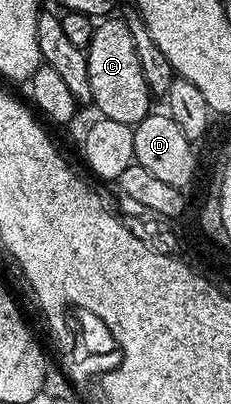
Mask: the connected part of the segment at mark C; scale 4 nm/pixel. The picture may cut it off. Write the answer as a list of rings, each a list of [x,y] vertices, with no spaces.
[[[107,17],[95,23],[95,32],[85,48],[89,67],[90,102],[95,103],[98,114],[105,119],[125,122],[130,125],[141,122],[152,110],[153,96],[147,88],[145,73],[141,73],[141,61],[137,61],[137,45],[133,45],[133,33],[129,33],[126,22],[122,18]]]

